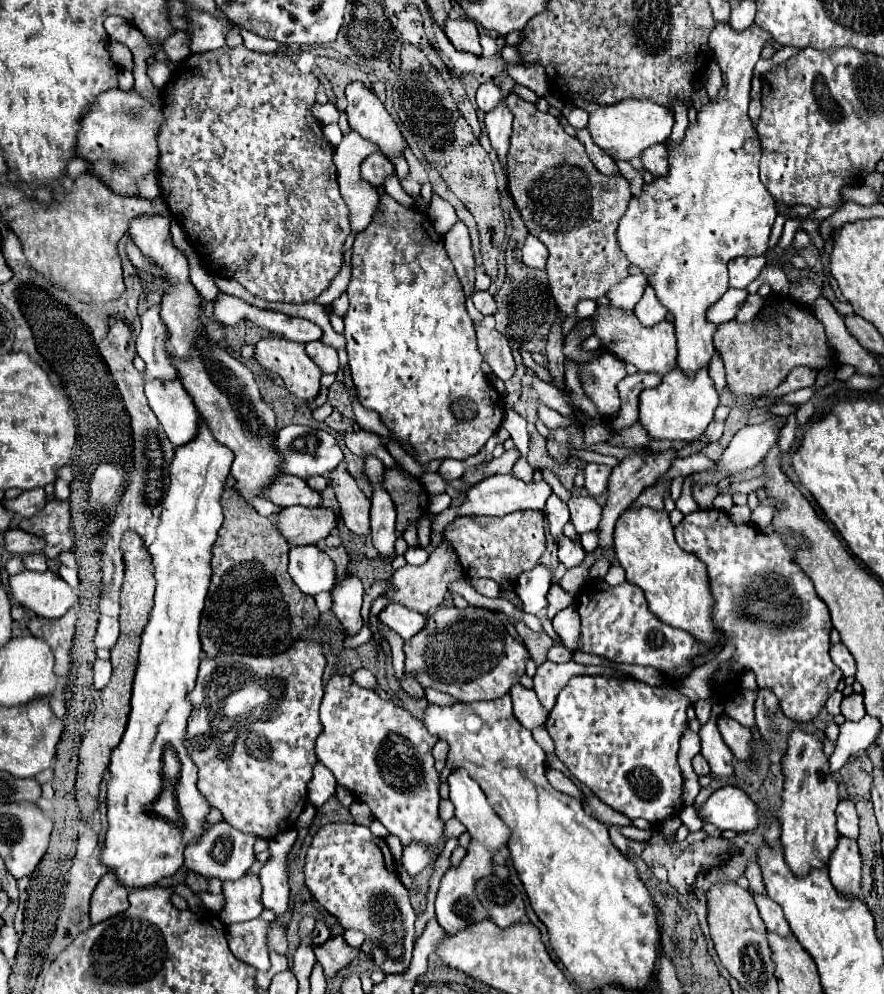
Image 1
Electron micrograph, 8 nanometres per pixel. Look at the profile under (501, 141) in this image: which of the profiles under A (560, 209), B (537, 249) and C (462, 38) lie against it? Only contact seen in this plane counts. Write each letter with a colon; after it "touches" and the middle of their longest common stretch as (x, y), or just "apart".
A: touches (511, 128)
B: apart
C: apart

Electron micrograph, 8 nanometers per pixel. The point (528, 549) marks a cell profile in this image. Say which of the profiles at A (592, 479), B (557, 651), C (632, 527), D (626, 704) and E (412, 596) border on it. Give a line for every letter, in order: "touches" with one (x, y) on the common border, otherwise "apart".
A: apart
B: apart
C: apart
D: apart
E: touches (457, 556)

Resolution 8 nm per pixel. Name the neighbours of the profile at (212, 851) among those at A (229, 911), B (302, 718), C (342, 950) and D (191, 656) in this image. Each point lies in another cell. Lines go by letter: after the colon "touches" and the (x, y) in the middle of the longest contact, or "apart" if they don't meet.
A: touches (235, 879)
B: touches (240, 829)
C: apart
D: touches (188, 844)

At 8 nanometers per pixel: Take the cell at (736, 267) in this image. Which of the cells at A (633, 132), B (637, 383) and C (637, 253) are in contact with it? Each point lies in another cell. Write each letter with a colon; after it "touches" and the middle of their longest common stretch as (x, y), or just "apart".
A: apart
B: apart
C: touches (738, 257)

